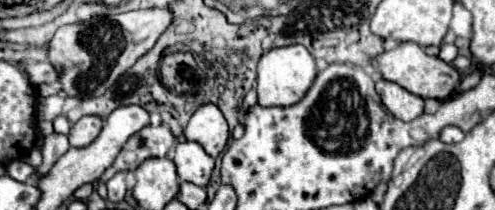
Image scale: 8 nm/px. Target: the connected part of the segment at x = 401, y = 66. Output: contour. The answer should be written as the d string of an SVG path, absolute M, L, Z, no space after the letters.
M400 43L396 49L392 51L384 51L382 55L378 55L372 65L382 73L384 79L398 83L400 87L404 87L406 91L410 91L412 95L418 95L422 99L438 99L438 101L446 101L452 99L452 93L458 89L462 77L460 73L444 63L438 57L430 57L422 51L420 45L416 43Z

